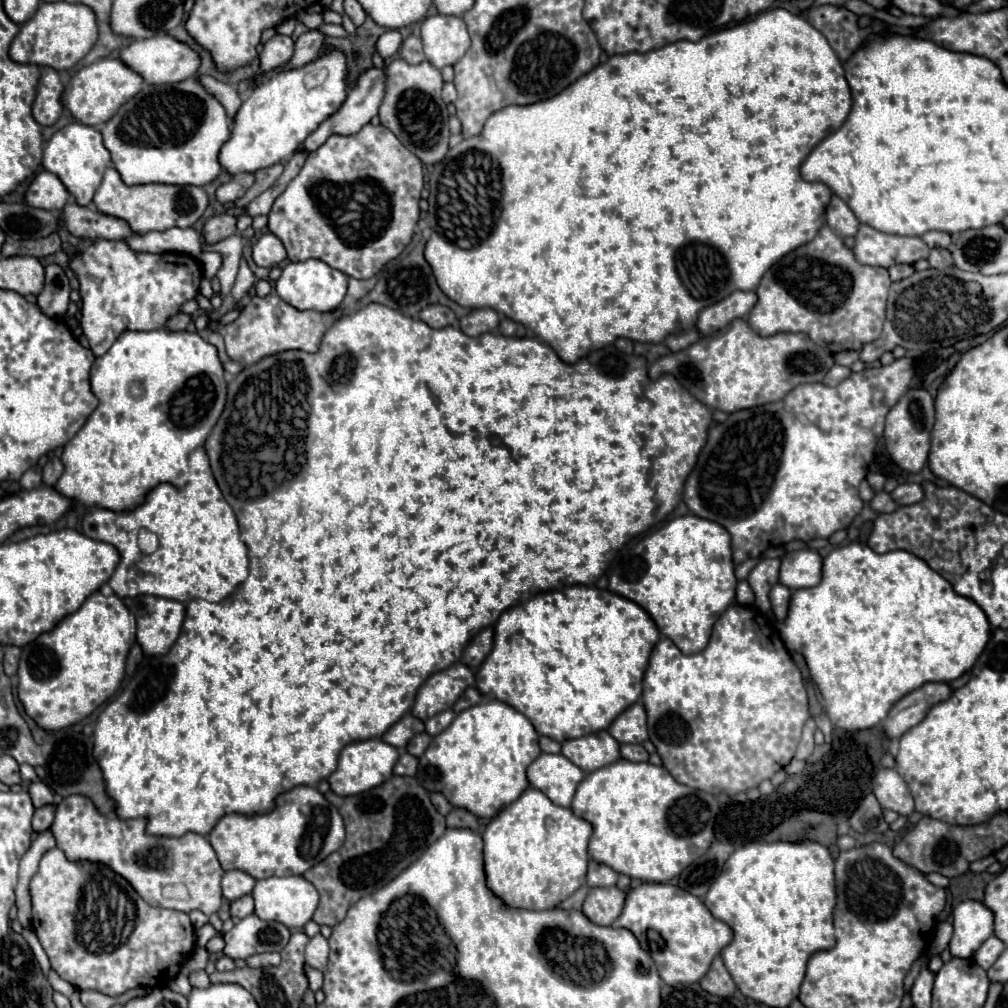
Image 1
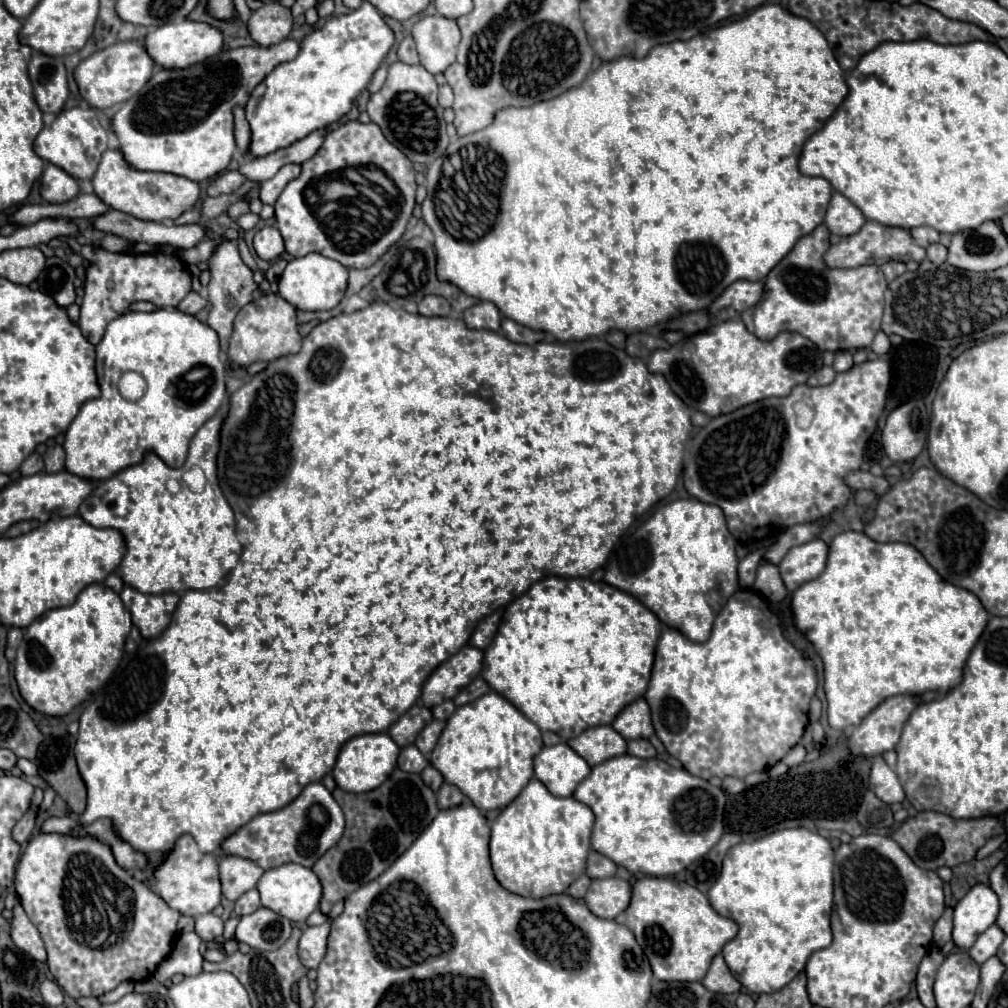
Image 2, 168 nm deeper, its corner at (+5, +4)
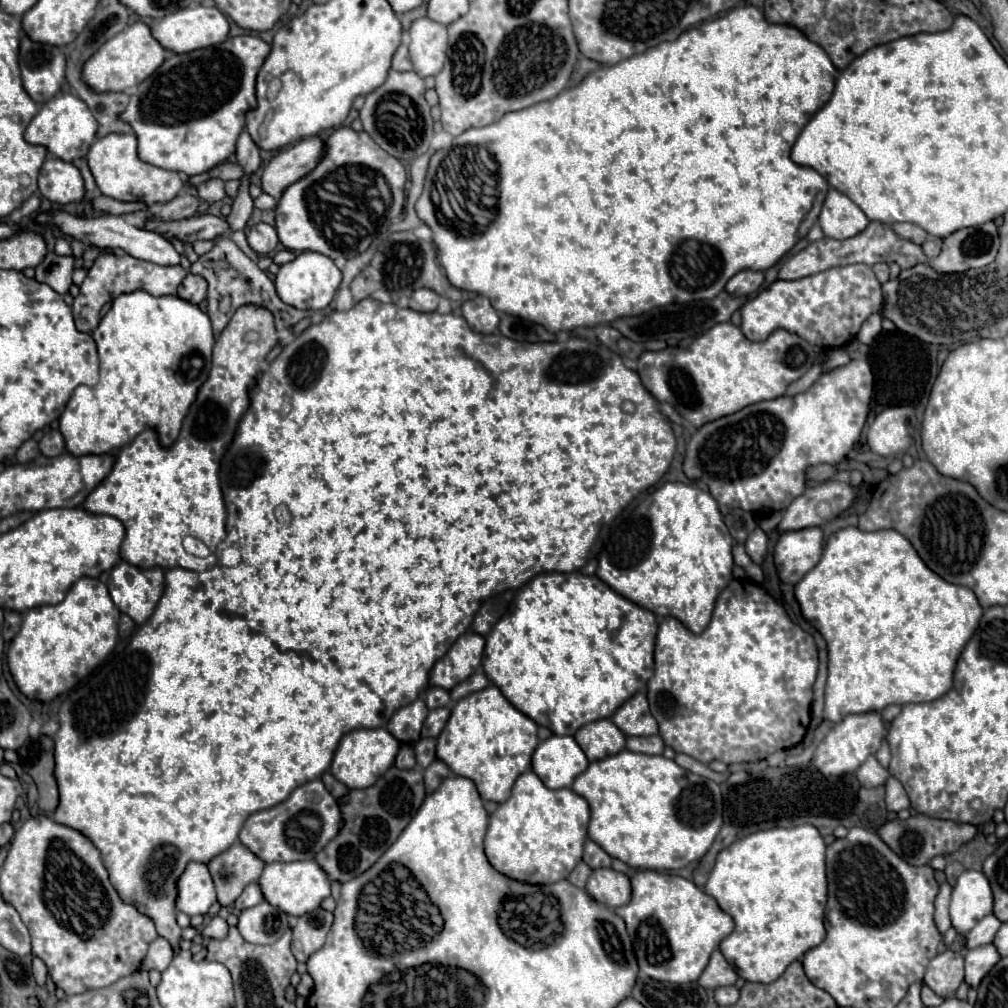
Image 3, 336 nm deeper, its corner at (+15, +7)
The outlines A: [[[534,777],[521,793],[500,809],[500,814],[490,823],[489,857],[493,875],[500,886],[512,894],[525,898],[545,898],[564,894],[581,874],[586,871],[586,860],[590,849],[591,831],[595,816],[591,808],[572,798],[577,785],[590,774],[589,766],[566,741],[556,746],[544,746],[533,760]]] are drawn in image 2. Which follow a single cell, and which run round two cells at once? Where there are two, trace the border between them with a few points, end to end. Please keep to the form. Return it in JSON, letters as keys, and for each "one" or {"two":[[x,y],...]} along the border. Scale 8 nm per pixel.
{"A":{"two":[[534,777],[550,793],[557,796],[571,797]]}}

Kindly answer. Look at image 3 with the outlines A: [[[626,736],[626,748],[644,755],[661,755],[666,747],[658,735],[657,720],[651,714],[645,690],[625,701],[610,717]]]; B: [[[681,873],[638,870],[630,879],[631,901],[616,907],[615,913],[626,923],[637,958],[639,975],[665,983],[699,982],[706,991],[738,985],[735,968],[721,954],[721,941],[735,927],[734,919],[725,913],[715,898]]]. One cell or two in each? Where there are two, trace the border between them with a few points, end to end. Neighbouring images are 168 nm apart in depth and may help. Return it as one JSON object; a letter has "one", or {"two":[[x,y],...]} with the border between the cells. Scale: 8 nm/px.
{"A":{"two":[[657,734],[642,735],[627,736]]},"B":{"two":[[717,950],[710,955],[706,967],[697,979],[698,981]]}}

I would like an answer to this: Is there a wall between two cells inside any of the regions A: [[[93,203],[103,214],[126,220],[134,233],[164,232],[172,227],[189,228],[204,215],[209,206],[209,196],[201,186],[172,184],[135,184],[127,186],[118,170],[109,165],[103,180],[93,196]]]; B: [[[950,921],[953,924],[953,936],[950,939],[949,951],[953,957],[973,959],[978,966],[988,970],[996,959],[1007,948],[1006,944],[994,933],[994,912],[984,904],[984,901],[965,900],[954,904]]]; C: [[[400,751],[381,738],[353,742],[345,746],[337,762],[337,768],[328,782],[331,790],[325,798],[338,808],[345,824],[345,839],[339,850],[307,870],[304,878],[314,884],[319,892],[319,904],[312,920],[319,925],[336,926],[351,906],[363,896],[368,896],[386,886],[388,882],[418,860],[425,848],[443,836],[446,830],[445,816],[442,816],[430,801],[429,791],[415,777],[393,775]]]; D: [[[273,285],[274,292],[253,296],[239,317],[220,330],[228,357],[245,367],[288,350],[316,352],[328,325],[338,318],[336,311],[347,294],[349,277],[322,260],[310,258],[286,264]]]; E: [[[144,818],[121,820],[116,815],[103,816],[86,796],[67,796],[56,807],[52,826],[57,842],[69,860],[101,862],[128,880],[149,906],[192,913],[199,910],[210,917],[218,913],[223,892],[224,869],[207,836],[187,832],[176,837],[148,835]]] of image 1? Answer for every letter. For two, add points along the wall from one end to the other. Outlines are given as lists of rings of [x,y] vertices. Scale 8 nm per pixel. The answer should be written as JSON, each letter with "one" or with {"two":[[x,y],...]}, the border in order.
{"A":"one","B":{"two":[[994,935],[991,935],[973,953],[972,958]]},"C":{"two":[[393,775],[382,783],[355,795],[338,795],[331,790]]},"D":{"two":[[274,292],[286,302],[299,309],[335,312]]},"E":"one"}

